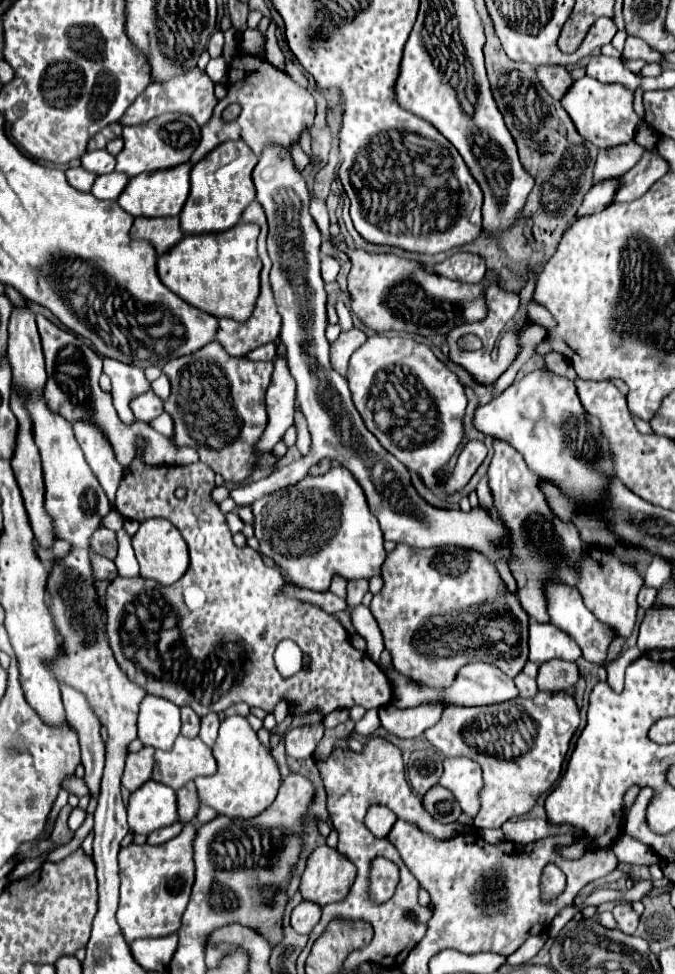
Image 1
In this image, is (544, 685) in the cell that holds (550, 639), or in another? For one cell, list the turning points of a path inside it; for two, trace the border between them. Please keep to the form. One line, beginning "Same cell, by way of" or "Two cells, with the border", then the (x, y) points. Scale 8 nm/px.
Two cells, with the border (539, 666), (541, 666), (541, 663), (545, 663), (545, 661), (550, 661), (551, 659), (556, 658), (565, 661), (575, 662)

